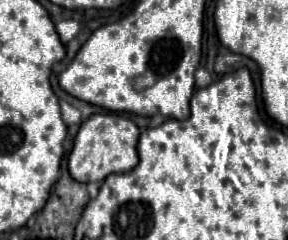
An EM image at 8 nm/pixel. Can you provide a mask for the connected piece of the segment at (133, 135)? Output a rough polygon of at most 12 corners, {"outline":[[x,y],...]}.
{"outline":[[93,114],[69,154],[77,182],[101,182],[139,164],[139,128]]}

